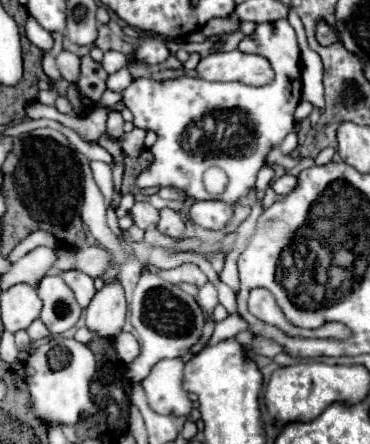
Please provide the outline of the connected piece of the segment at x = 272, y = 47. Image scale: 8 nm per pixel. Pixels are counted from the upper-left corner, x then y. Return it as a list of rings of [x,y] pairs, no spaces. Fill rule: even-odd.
[[[287,20],[259,24],[251,36],[239,42],[239,48],[243,52],[257,52],[271,62],[275,68],[273,84],[251,88],[239,82],[223,84],[181,76],[161,82],[137,78],[125,88],[123,104],[131,110],[133,124],[157,134],[157,142],[149,148],[153,162],[137,178],[139,188],[173,186],[197,201],[220,200],[235,206],[255,188],[257,172],[267,162],[269,152],[277,148],[287,134],[299,132],[301,122],[295,120],[295,108],[301,100],[301,52],[293,26]],[[229,108],[241,108],[241,112],[249,112],[249,120],[253,120],[253,142],[239,142],[239,148],[245,148],[241,156],[217,156],[221,152],[229,154]],[[205,120],[211,120],[215,130],[205,130]]]

